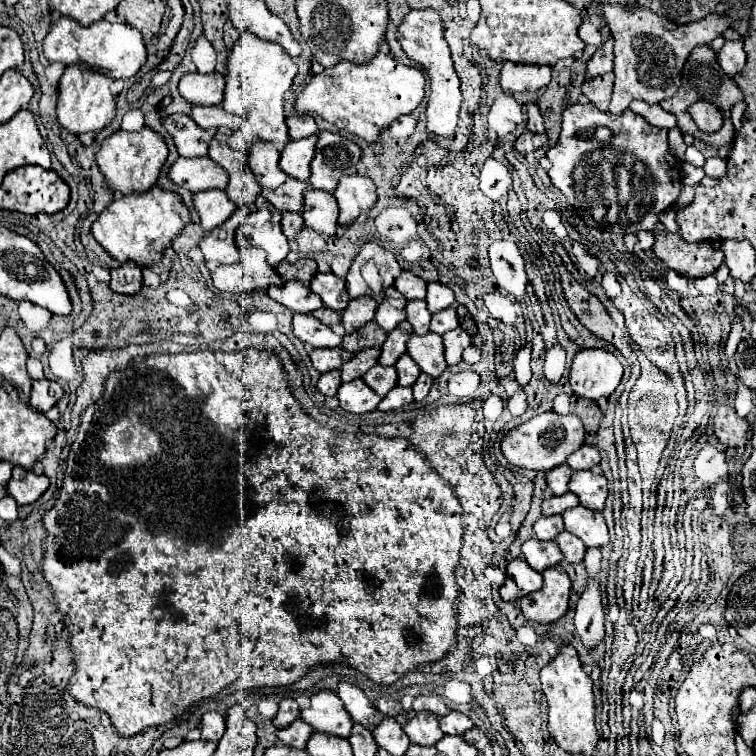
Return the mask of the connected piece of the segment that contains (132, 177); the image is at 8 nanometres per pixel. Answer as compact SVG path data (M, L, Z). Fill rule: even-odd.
M143 126L137 132L125 132L117 130L107 140L103 140L101 150L97 152L97 166L103 172L107 184L121 194L133 194L133 192L147 192L159 178L161 166L167 160L167 142L161 134L157 134L153 128Z

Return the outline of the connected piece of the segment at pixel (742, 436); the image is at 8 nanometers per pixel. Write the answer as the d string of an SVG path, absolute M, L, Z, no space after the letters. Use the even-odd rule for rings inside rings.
M721 406L717 410L713 426L715 426L717 440L725 446L737 448L737 446L743 446L747 442L749 424L745 418L739 418L735 408L731 408L731 406Z

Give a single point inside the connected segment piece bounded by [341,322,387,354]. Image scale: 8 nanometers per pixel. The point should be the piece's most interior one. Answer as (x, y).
(370, 335)

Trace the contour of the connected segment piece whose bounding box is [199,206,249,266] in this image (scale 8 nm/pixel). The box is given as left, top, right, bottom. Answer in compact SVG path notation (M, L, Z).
M239 206L221 226L217 226L213 232L209 232L201 242L199 248L203 252L203 258L209 266L221 266L221 264L235 264L241 256L241 248L237 248L235 232L241 226L241 220L249 214L247 206Z

